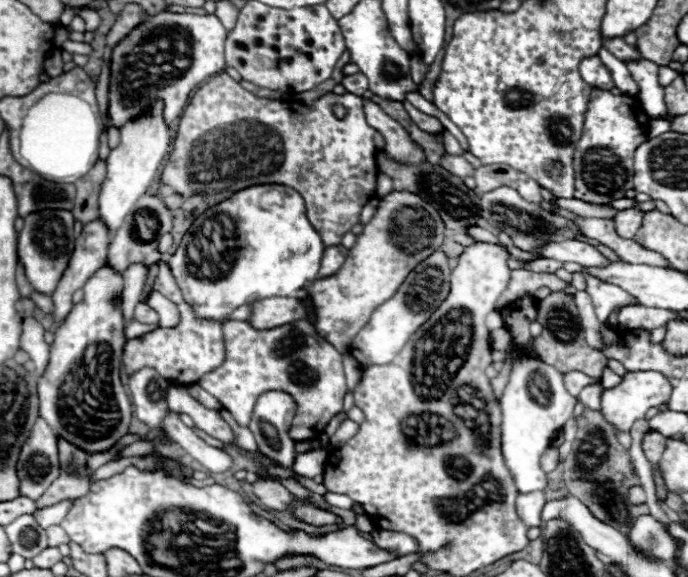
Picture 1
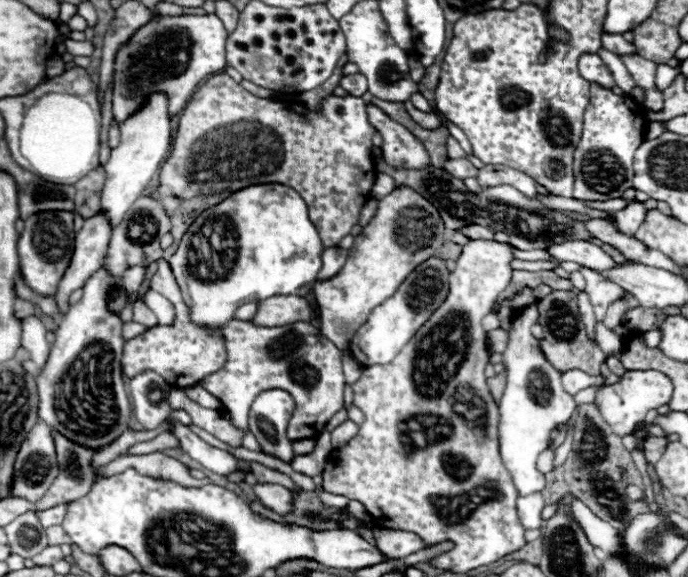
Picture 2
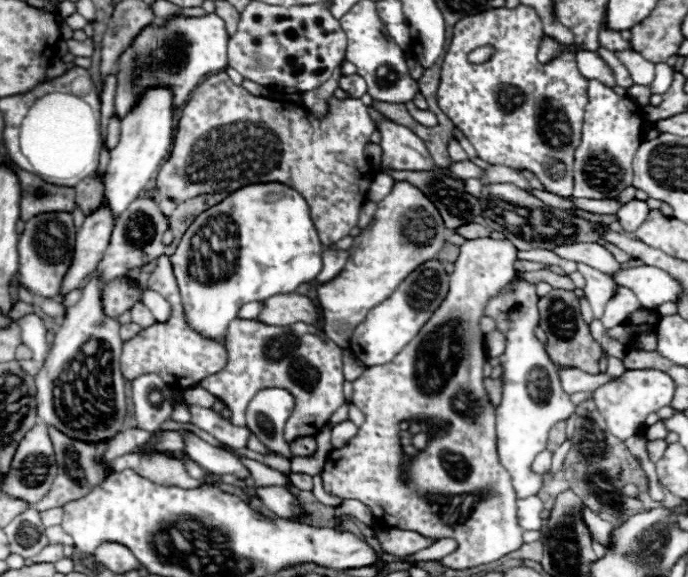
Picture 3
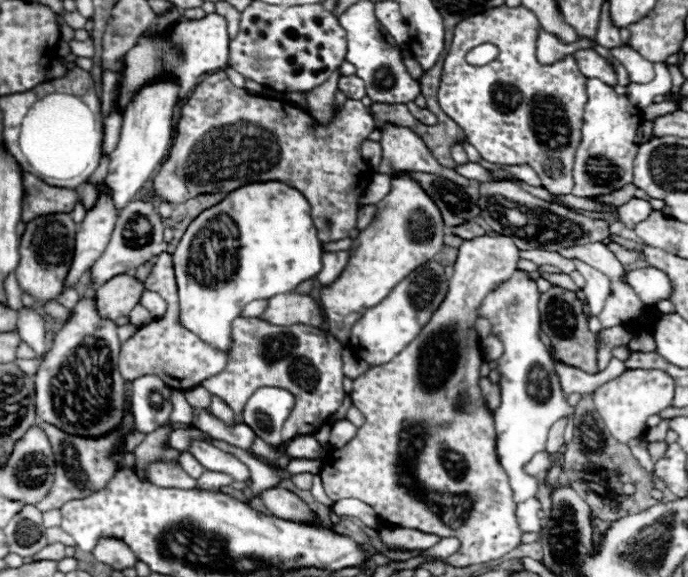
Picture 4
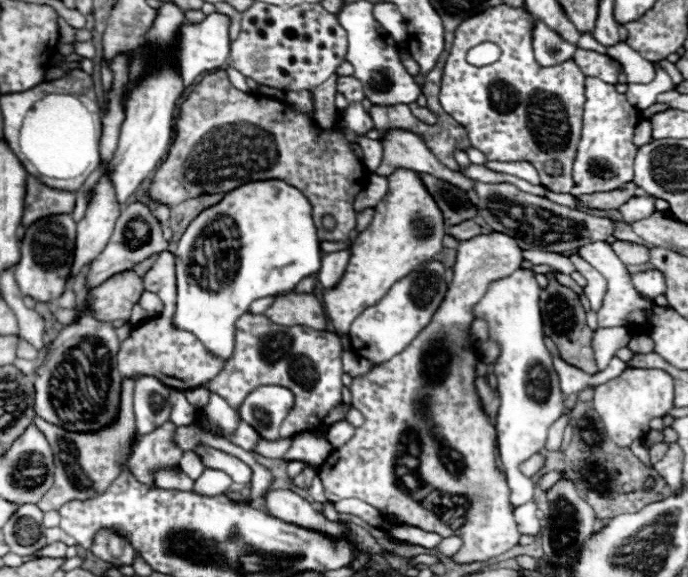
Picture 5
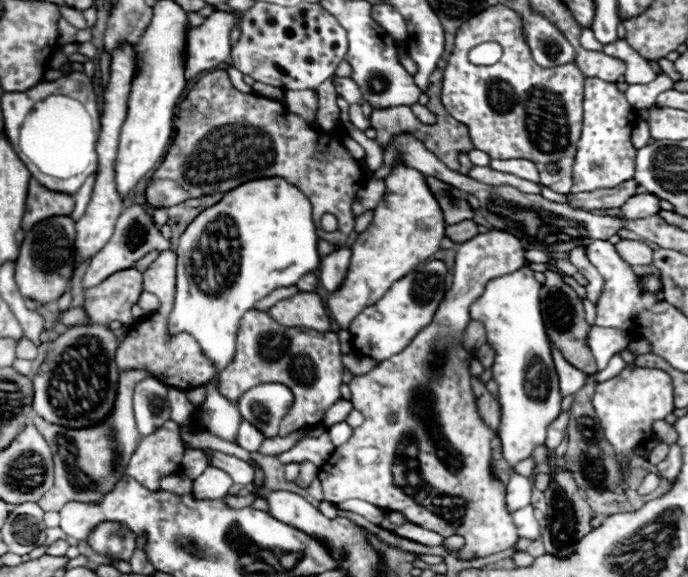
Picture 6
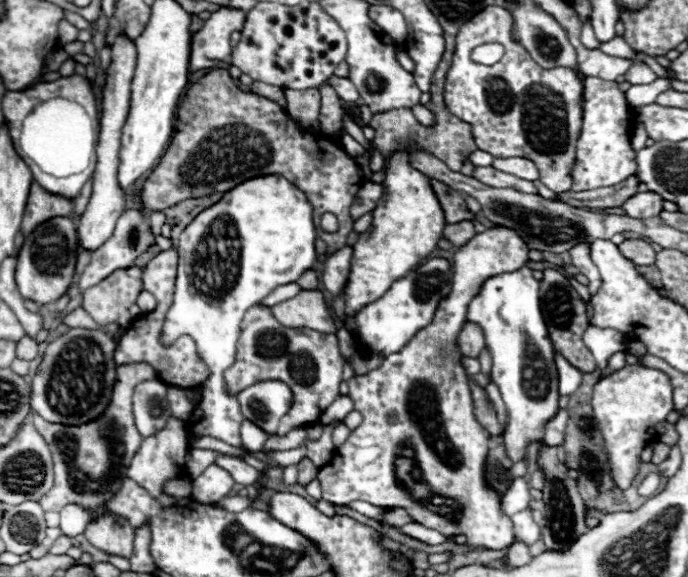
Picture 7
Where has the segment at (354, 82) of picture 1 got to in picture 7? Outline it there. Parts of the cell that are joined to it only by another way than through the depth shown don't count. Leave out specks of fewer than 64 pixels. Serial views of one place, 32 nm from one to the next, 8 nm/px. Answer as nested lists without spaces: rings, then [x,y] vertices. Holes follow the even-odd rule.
[[[332,76],[328,82],[334,86],[334,90],[338,92],[338,96],[340,96],[342,100],[346,100],[346,102],[360,102],[360,94],[358,94],[356,86],[354,86],[348,78]]]

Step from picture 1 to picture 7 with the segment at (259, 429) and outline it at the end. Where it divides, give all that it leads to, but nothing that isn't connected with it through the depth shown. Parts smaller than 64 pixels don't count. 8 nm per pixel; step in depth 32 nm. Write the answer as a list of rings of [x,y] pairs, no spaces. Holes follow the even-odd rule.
[[[278,380],[258,382],[240,392],[238,402],[242,416],[272,436],[278,430],[280,418],[292,406],[292,390]]]

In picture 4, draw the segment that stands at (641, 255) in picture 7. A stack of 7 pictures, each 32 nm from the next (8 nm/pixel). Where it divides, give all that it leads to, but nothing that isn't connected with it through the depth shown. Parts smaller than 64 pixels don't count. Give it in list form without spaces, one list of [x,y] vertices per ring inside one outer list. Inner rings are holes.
[[[608,242],[606,246],[614,252],[614,256],[616,256],[622,264],[634,264],[634,262],[644,260],[640,254],[636,254],[636,252],[628,252],[628,250],[624,250],[622,246],[618,246],[618,244],[614,244],[614,242]]]

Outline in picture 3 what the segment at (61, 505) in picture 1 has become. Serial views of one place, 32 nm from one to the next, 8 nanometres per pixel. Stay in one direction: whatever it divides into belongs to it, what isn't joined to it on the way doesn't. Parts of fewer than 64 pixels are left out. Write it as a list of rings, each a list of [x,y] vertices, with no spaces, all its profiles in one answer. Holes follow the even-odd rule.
[[[52,508],[52,510],[46,510],[46,512],[40,512],[40,518],[42,518],[42,526],[48,528],[48,526],[56,526],[62,522],[62,508]]]

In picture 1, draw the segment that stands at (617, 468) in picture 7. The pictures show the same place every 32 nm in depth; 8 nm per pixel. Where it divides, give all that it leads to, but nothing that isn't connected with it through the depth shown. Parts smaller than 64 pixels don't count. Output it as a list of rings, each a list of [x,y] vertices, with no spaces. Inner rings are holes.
[[[626,372],[622,376],[622,382],[616,388],[604,390],[604,394],[602,394],[602,414],[610,424],[628,432],[632,428],[634,420],[644,418],[648,408],[666,404],[668,398],[670,398],[670,392],[672,392],[672,386],[670,386],[668,378],[658,374],[658,372]]]

